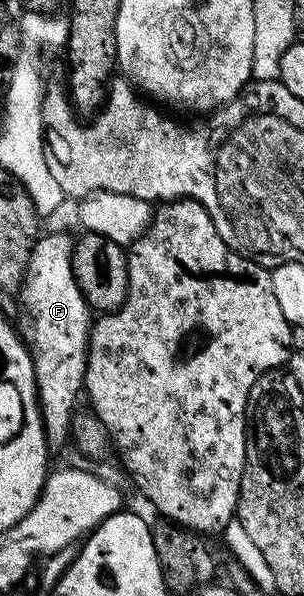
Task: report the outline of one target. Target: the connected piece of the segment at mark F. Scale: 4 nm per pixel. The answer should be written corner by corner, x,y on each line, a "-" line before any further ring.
41,233
32,245
30,260
26,264
24,281
20,284
18,297
24,305
24,314
28,317
28,327
22,330
26,339
28,353
32,356
32,367
36,377
36,399
40,402
40,415
44,421
44,434
48,437
49,447
69,445
74,421
76,397
81,397
84,389
84,373
88,359
88,331
94,321
90,307
75,282
71,270
73,239
64,234

